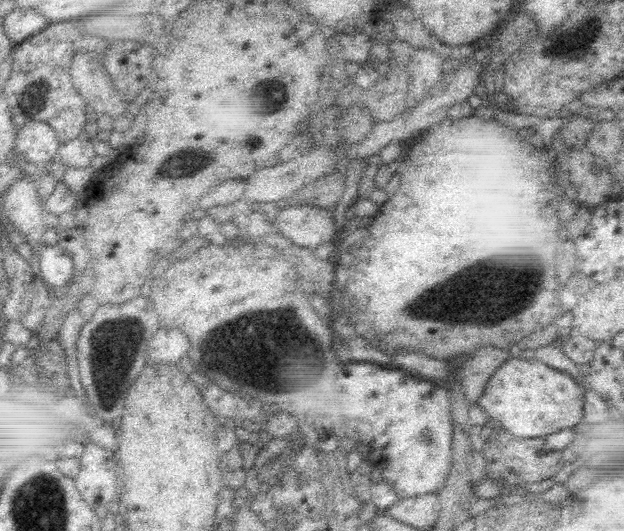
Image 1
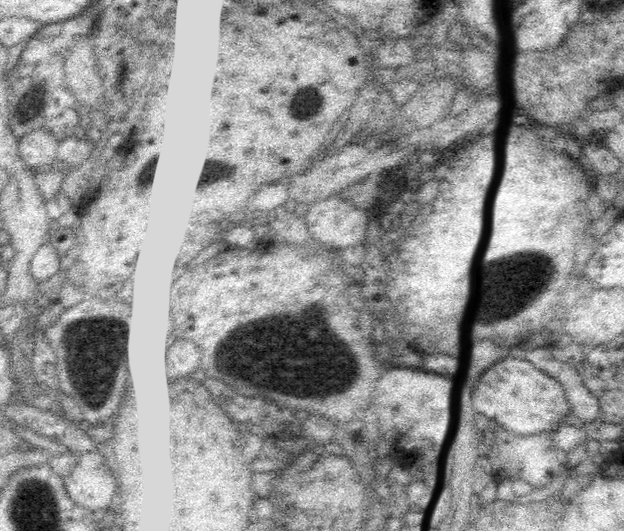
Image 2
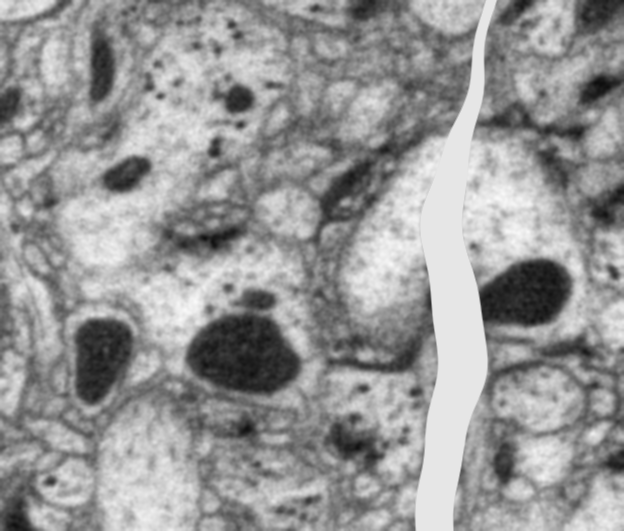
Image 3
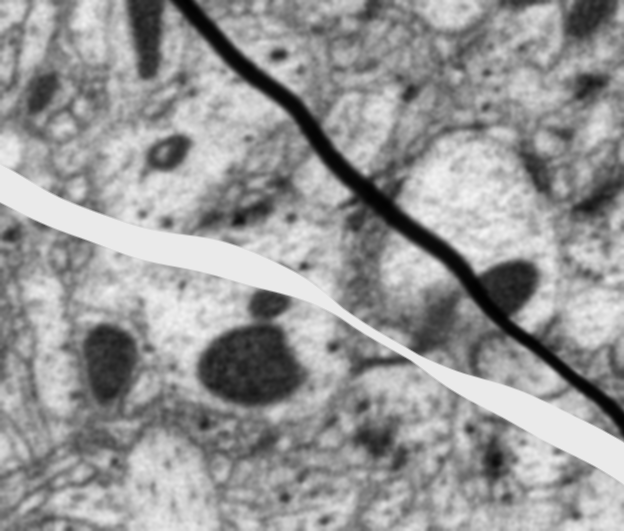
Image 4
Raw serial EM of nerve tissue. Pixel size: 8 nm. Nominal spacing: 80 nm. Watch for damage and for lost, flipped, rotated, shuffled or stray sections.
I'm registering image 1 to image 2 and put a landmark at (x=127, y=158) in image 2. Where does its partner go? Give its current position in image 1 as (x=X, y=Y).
(x=132, y=159)

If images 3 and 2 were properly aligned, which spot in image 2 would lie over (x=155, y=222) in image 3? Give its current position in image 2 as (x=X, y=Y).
(x=206, y=228)

